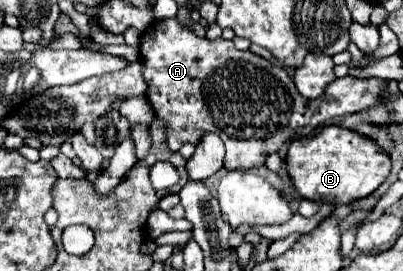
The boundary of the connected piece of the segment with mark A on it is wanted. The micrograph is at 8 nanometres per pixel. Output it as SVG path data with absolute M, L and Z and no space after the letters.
M178 18L154 20L154 22L142 32L142 36L140 36L140 62L142 62L142 66L144 66L144 70L142 70L142 78L144 78L146 84L148 84L146 98L148 98L150 106L152 106L152 110L154 110L156 118L162 120L164 126L166 126L166 144L168 144L168 148L170 148L172 152L178 152L184 144L194 144L194 146L196 146L198 140L200 140L206 132L214 132L214 134L218 134L218 136L222 138L222 142L226 144L226 158L224 158L224 168L226 168L226 170L250 170L250 168L258 168L258 166L262 166L262 164L266 162L266 158L268 158L270 154L278 152L288 140L298 138L298 136L308 136L312 130L316 130L318 126L324 126L324 124L332 122L334 118L340 118L340 116L346 116L346 114L352 114L352 112L366 110L366 108L378 104L378 98L380 98L382 94L386 94L386 90L384 90L384 82L378 80L378 78L356 80L356 78L344 76L344 78L336 78L334 82L330 82L320 98L308 100L308 98L304 98L302 94L298 94L298 90L296 90L292 78L286 74L286 70L284 70L280 64L270 64L268 60L264 60L264 58L260 58L260 56L256 56L256 54L252 54L250 50L240 52L240 50L234 48L234 42L224 40L224 38L216 38L216 40L198 38L188 26L182 26L182 24L178 22Z

